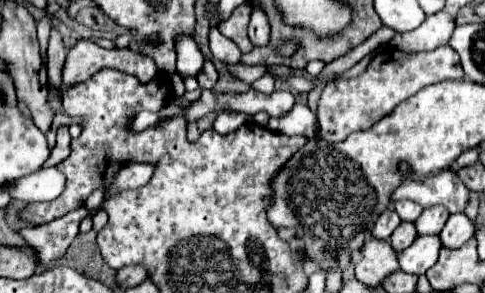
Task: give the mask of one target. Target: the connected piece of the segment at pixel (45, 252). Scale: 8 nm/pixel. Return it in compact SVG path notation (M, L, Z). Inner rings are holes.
M78 207L66 213L64 217L44 223L40 227L32 227L32 229L24 227L20 229L20 235L30 247L38 251L40 265L46 265L52 259L58 259L66 253L66 249L70 247L70 241L74 241L74 237L78 235L82 219L86 219L88 215L90 215L88 207Z

